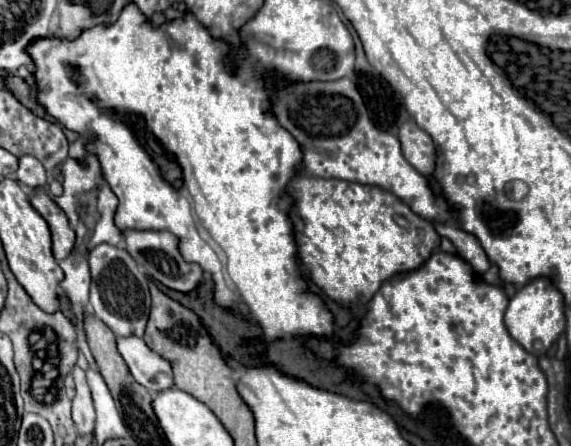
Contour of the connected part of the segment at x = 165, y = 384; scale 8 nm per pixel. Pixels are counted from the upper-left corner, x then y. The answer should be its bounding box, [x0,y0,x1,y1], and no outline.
[117,337,173,393]

